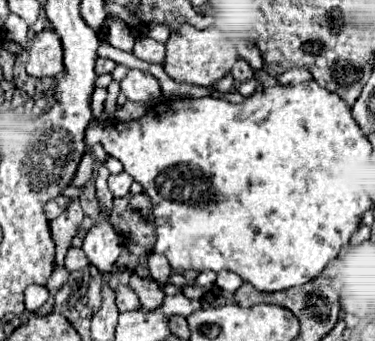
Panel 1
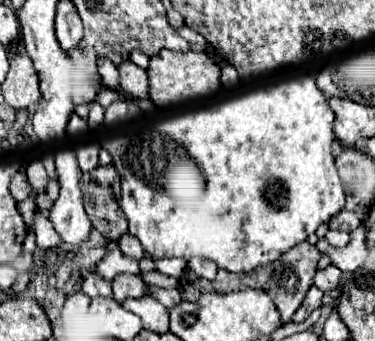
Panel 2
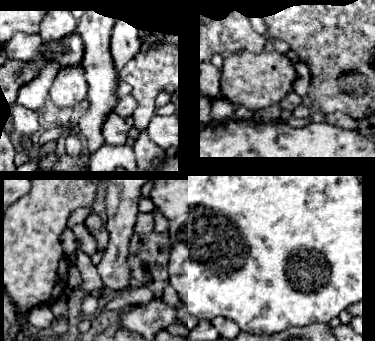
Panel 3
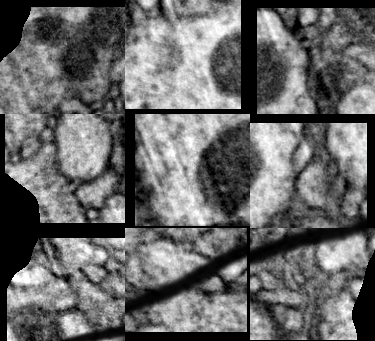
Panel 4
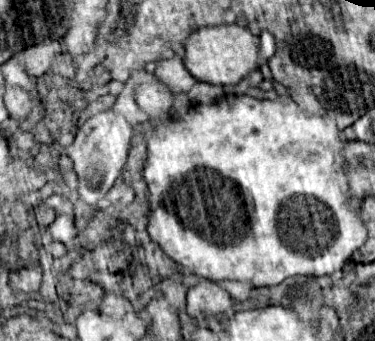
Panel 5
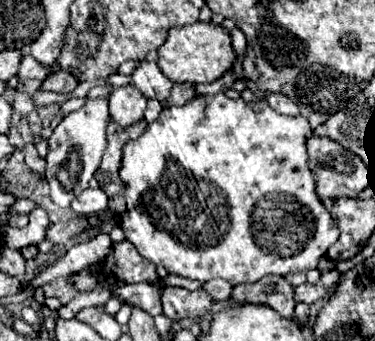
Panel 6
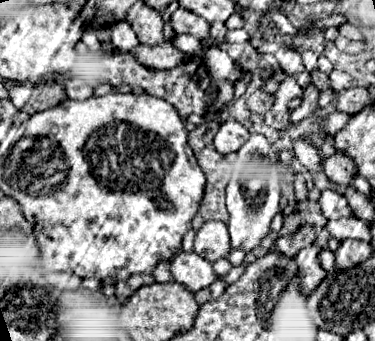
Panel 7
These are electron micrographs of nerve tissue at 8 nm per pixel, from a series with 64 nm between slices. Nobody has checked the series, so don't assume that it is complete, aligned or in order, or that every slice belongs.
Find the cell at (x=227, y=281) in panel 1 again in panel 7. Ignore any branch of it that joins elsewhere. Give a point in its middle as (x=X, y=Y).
(x=76, y=90)

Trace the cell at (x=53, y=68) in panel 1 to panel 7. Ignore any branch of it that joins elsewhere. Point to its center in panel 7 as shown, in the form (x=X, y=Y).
(x=353, y=252)

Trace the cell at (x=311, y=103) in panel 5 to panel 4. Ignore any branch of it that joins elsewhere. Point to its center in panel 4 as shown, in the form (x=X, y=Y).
(x=119, y=70)

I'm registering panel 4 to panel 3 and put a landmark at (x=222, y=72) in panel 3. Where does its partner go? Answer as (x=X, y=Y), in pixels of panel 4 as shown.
(x=79, y=183)

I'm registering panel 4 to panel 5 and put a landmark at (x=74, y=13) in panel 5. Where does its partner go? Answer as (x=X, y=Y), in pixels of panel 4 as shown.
(x=35, y=296)

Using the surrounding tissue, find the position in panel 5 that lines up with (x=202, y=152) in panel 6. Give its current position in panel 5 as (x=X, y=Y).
(x=229, y=152)

